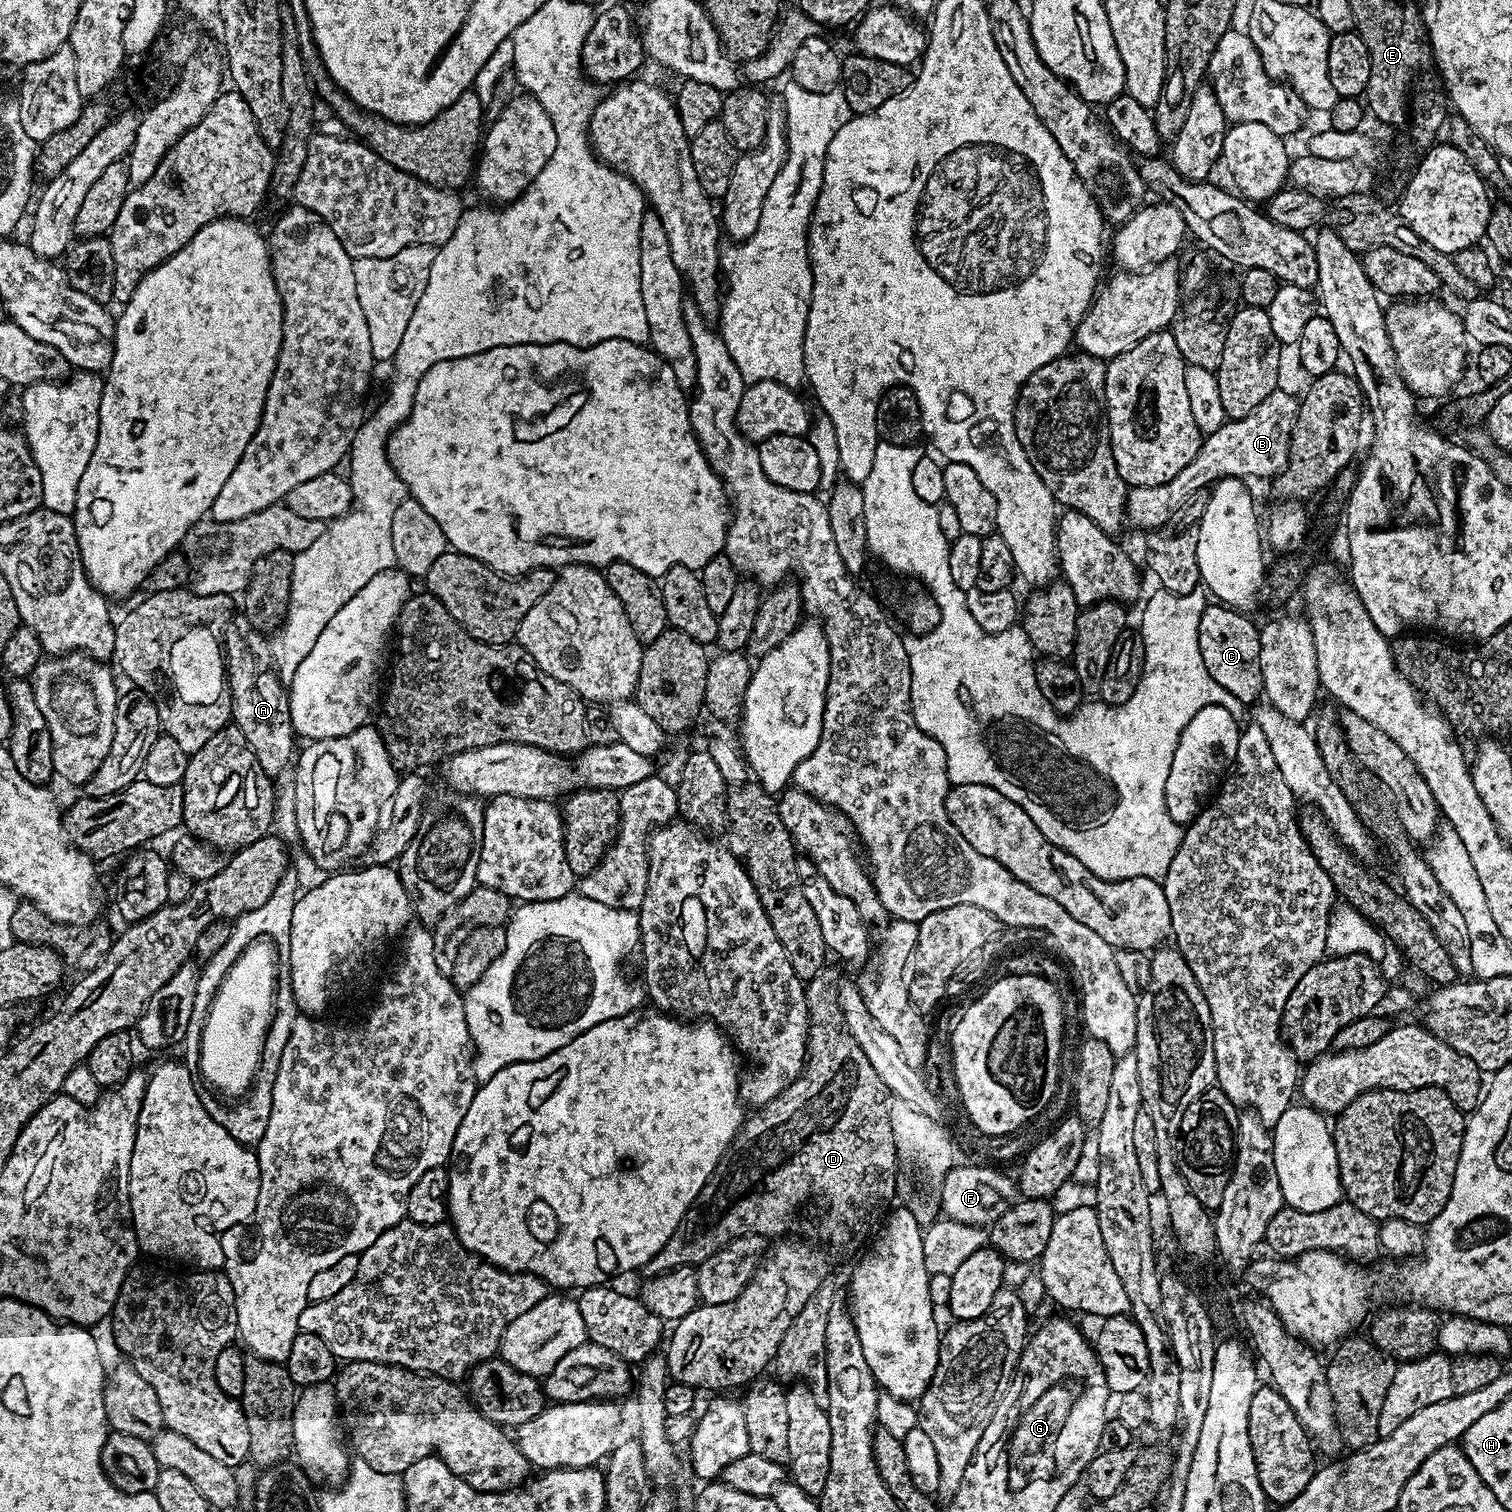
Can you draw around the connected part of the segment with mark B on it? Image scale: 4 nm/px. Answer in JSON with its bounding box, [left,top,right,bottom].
[1127,391,1297,530]

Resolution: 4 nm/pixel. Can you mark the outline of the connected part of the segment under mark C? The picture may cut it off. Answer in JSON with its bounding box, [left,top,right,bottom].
[1198,602,1264,706]

